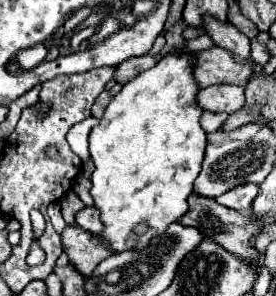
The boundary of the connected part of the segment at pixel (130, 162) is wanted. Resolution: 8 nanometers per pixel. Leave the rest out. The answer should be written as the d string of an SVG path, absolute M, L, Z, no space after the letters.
M182 47L174 51L174 55L164 55L154 67L138 73L122 87L118 95L112 97L104 117L100 119L100 125L90 133L90 155L94 161L90 193L104 223L100 237L110 243L114 253L146 247L152 237L162 235L170 223L178 221L188 211L188 197L198 173L202 171L202 159L208 141L200 123L204 111L196 101L200 87L194 77L194 59L196 53L192 53L188 47Z

